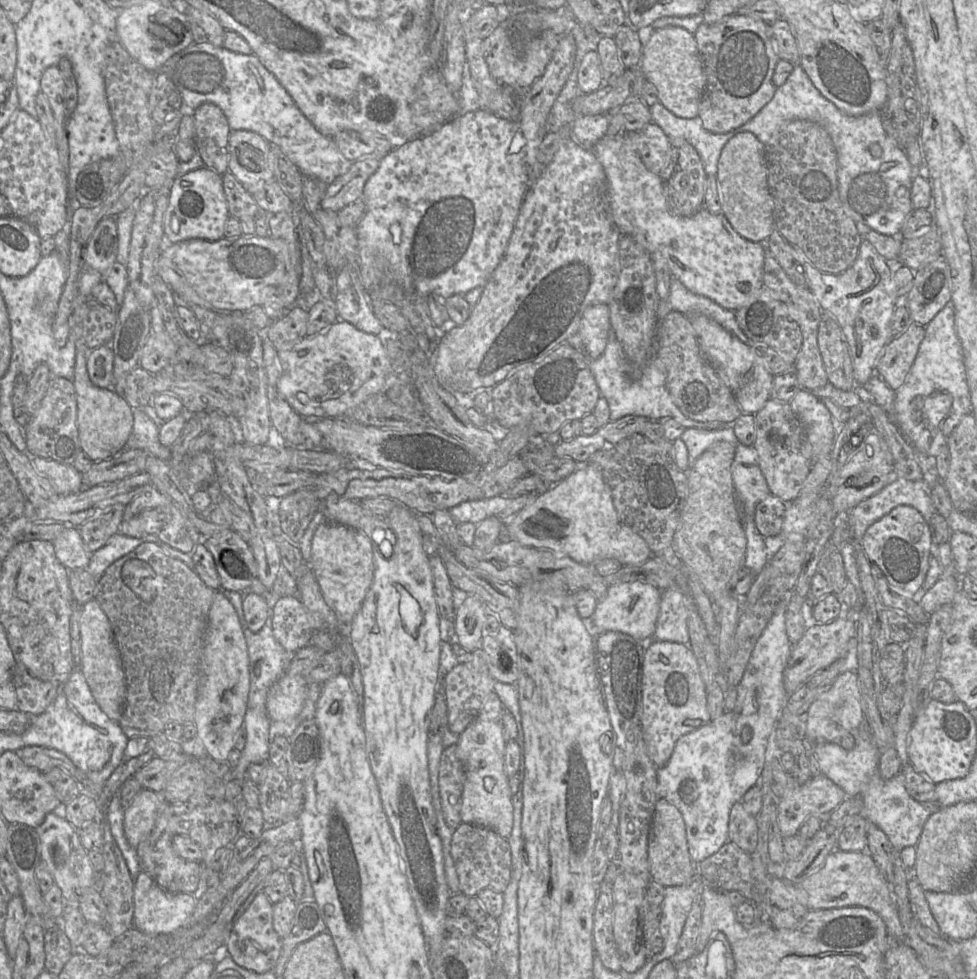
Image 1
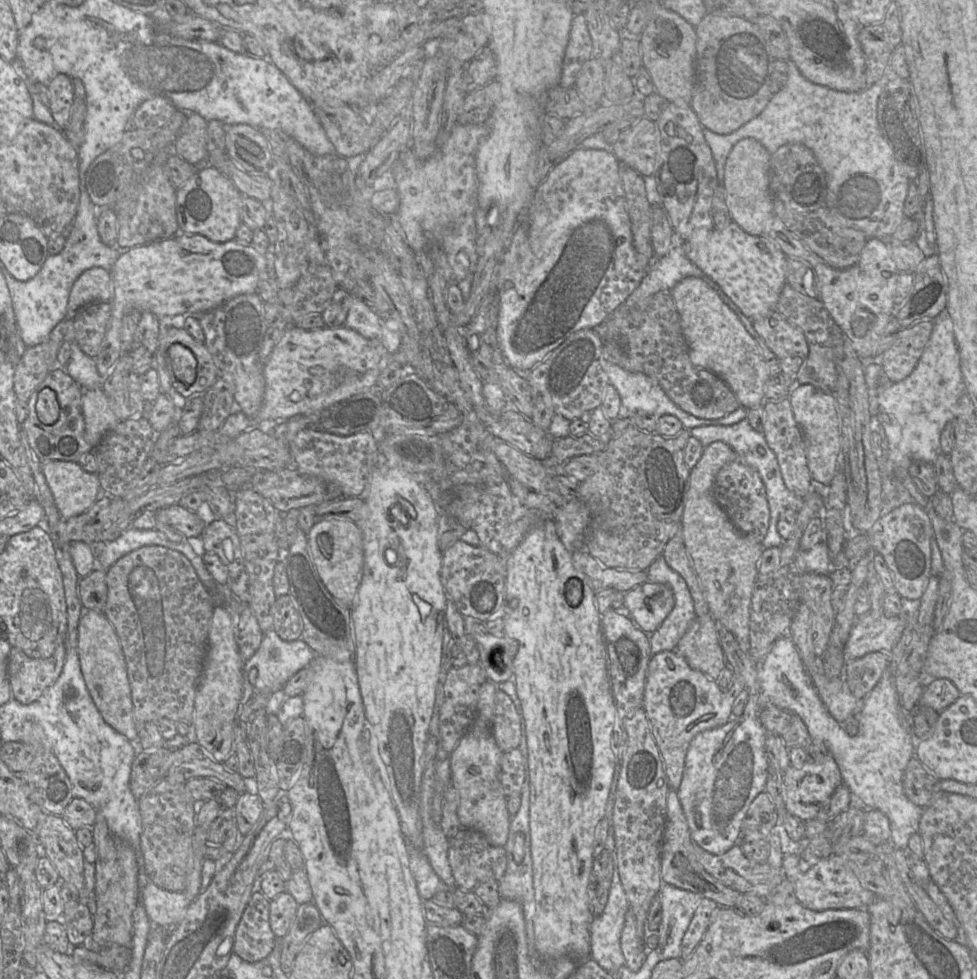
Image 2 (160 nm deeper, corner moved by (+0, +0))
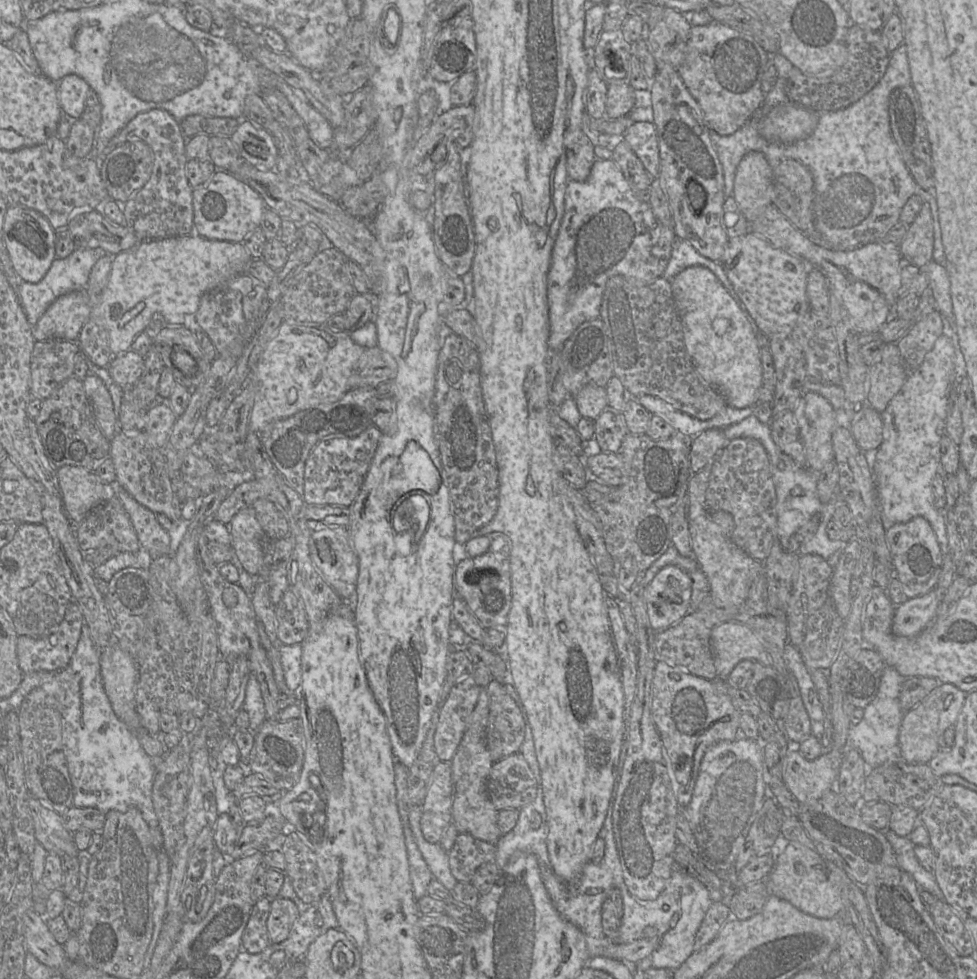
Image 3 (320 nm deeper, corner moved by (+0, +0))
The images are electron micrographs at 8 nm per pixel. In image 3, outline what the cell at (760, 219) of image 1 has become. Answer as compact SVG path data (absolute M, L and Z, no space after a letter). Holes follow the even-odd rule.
M748 152L739 162L732 197L746 220L753 222L773 202L773 169L763 153Z

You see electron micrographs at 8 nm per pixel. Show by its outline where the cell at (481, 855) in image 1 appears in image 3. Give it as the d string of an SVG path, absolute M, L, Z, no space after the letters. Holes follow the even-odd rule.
M459 833L448 857L454 878L458 882L471 883L478 867L484 863L495 863L496 845L467 833Z

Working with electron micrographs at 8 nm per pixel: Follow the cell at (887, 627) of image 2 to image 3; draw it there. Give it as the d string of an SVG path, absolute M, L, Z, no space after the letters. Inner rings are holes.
M931 589L924 595L907 599L895 608L892 632L913 637L934 621L938 605L946 589Z

